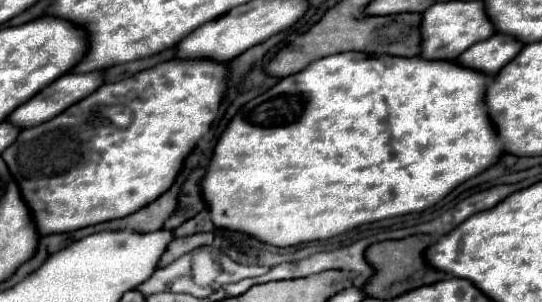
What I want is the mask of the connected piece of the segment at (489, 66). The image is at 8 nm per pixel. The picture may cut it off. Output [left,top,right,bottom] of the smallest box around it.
[457,34,525,74]

